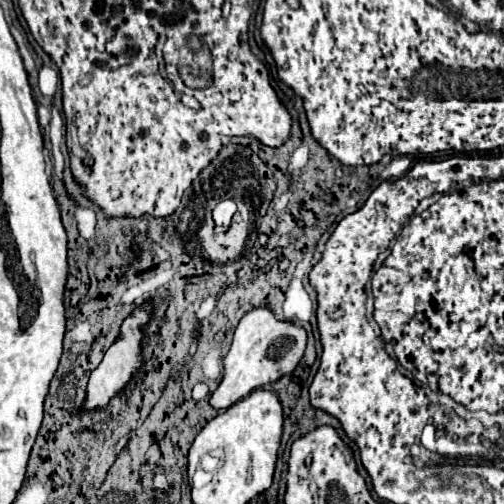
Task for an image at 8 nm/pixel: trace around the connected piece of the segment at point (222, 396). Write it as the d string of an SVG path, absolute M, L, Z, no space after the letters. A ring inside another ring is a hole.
M263 307L245 313L235 329L233 345L223 359L223 369L225 369L223 381L219 383L215 393L209 397L211 407L221 411L229 409L231 405L245 399L255 389L275 383L283 375L289 375L301 361L305 353L305 345L307 345L307 333L303 327L277 321L275 315Z

